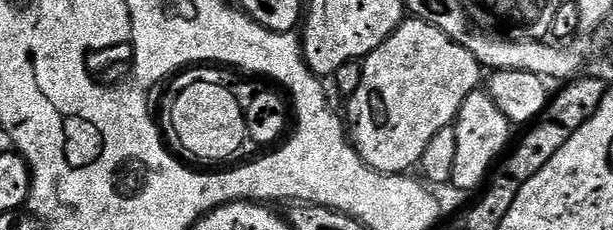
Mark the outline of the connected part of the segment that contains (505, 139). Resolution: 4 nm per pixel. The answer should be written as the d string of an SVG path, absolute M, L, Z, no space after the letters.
M479 88L464 100L452 125L456 132L456 164L452 164L453 189L477 191L487 181L486 173L493 168L494 161L498 157L499 161L507 153L512 142L512 123L506 119L494 95Z

